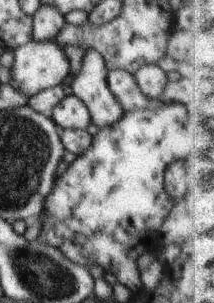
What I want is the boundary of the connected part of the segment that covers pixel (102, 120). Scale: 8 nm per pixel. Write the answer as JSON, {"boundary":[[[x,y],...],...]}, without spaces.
{"boundary":[[[88,48],[82,69],[72,79],[73,94],[86,105],[92,122],[99,129],[106,129],[126,115],[107,84],[108,70],[104,58],[95,49]]]}

